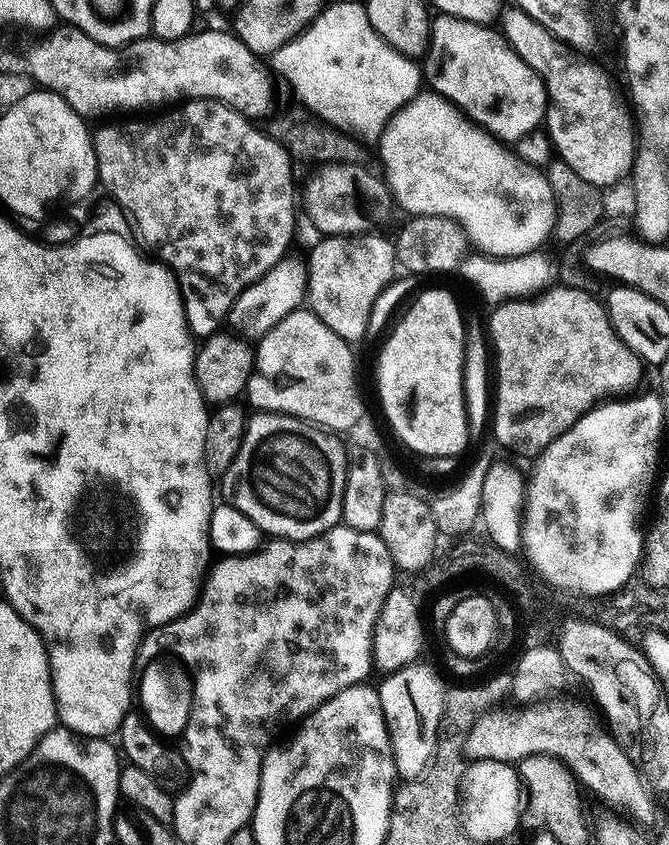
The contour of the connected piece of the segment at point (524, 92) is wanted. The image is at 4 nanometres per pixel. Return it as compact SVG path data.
M437 15L430 24L428 46L422 57L422 76L431 91L456 105L468 120L497 141L520 140L541 127L548 94L539 74L493 28Z

